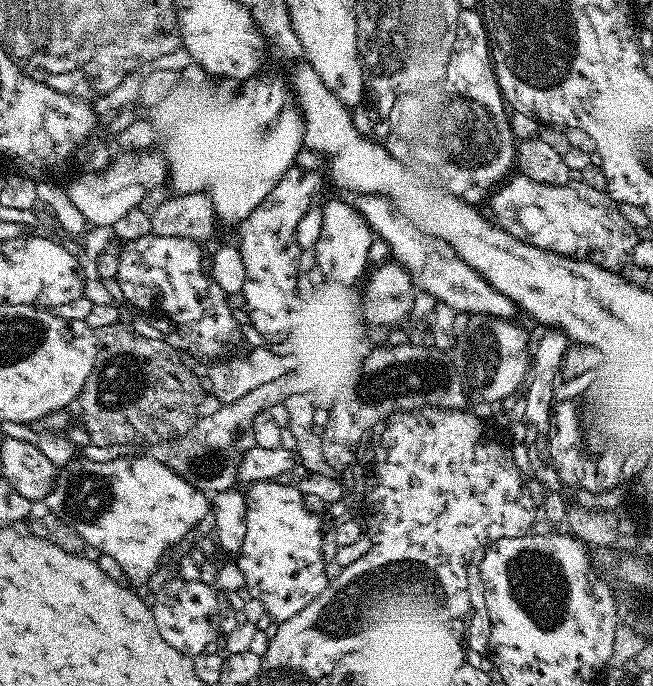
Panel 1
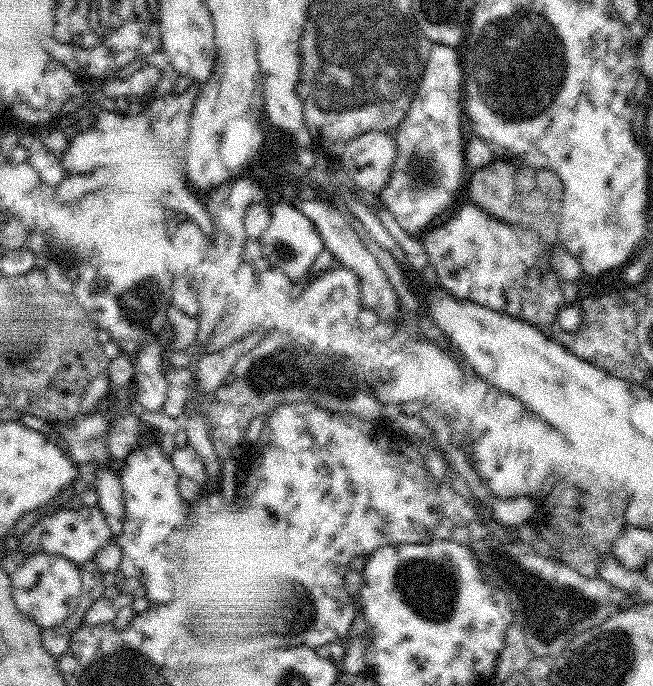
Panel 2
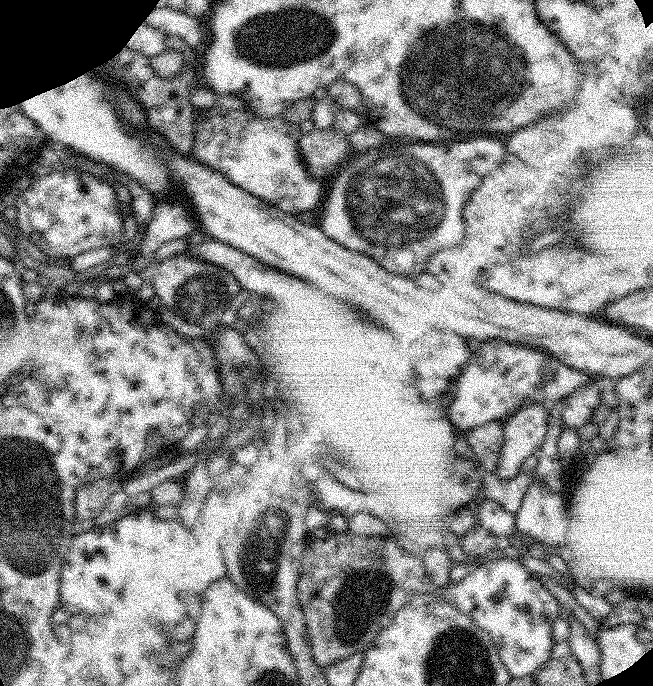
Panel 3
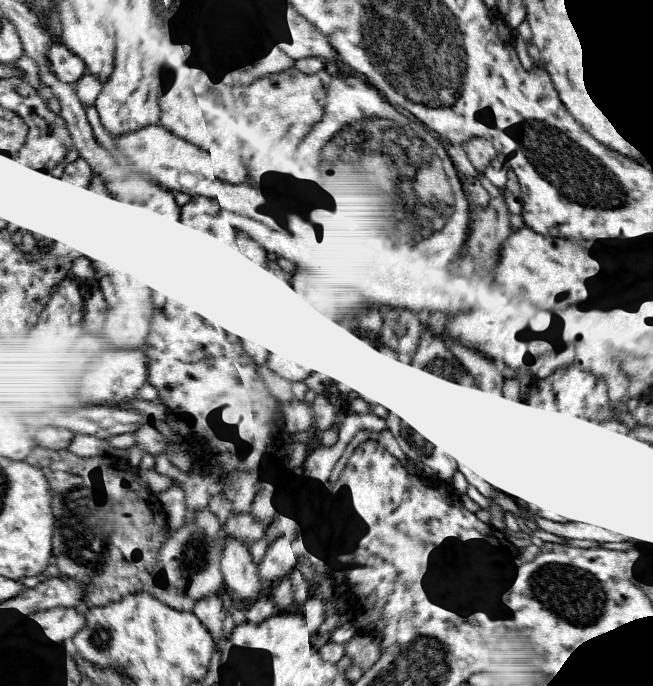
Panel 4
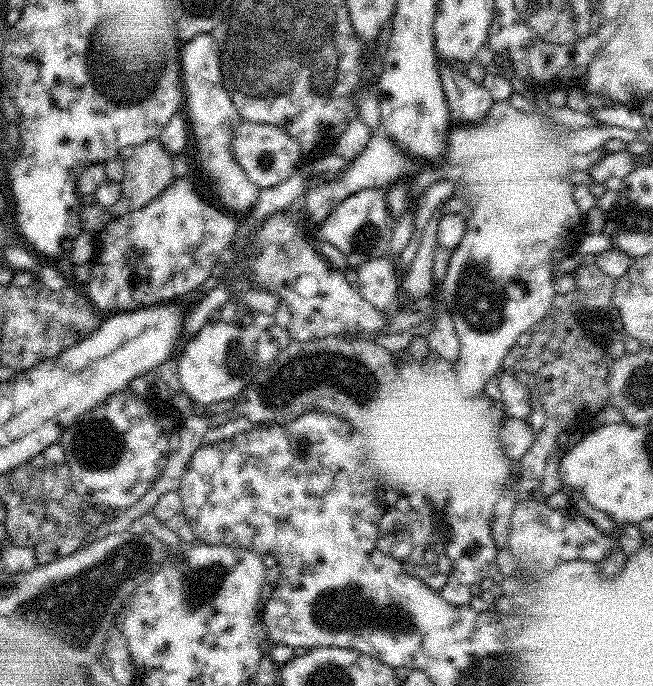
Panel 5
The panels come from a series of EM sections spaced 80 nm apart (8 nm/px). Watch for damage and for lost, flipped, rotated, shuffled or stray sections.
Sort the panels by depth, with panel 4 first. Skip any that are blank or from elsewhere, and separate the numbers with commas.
4, 3, 1, 2, 5

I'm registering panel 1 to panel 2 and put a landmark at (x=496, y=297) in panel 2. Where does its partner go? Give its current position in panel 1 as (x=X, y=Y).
(x=565, y=245)

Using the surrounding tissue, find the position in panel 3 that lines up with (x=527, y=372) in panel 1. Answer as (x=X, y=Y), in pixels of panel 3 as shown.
(x=165, y=256)

